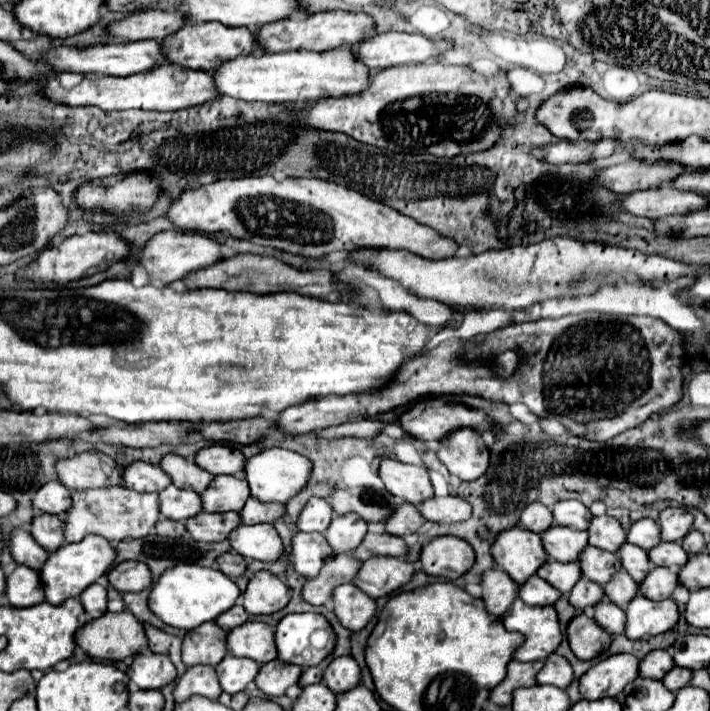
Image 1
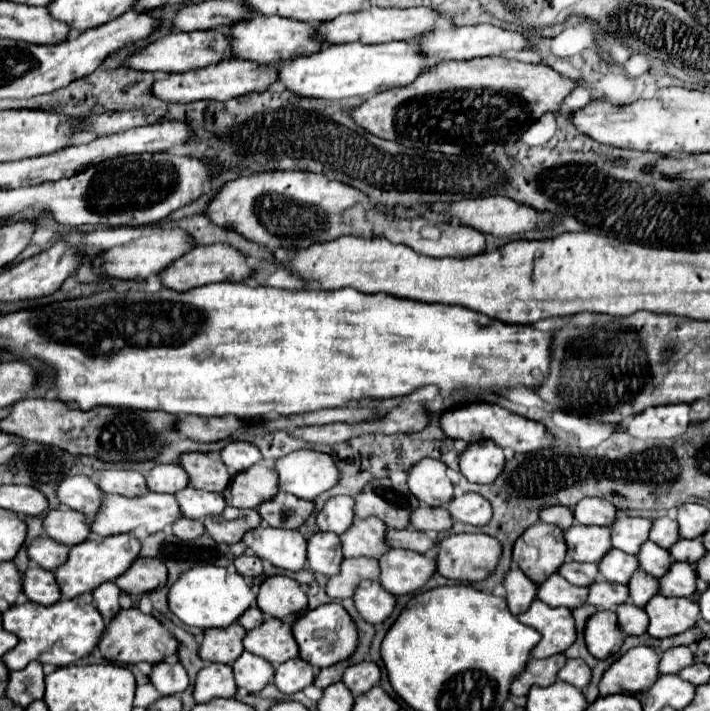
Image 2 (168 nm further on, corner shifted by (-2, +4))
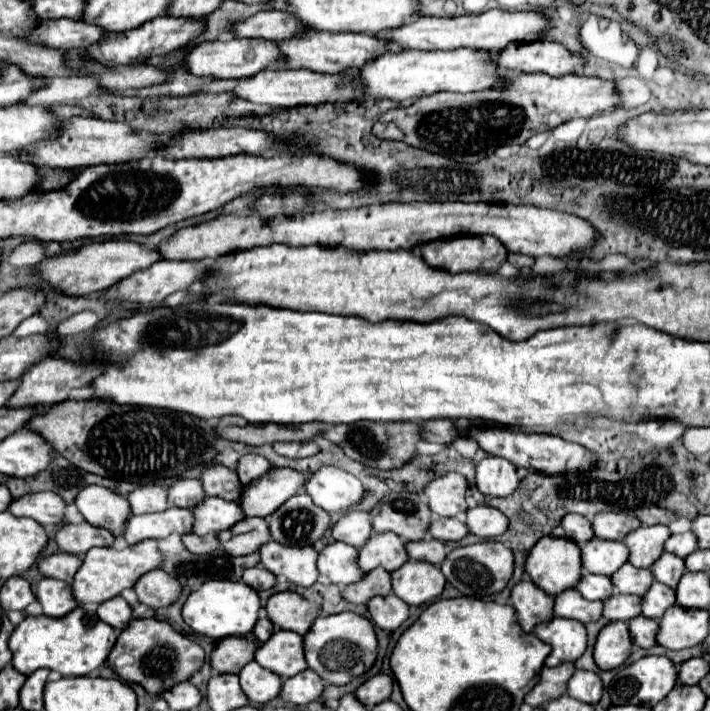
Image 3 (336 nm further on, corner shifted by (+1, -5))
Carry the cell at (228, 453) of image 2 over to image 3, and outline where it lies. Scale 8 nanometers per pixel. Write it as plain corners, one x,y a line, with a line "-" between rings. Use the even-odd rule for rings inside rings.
245,454
245,456
239,460
237,474
239,474
243,486
247,486
247,484
259,480
269,468
271,468
271,464
269,464
267,458
257,456
257,454

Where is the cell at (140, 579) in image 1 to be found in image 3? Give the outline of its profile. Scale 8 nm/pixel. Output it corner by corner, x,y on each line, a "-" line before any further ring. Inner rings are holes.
153,570
139,578
135,592
141,604
157,610
177,602
177,598
181,596
181,584
177,582
177,578
165,574
163,570

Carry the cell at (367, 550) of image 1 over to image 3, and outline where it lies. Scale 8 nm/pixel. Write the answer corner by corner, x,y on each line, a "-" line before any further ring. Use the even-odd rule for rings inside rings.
435,538
419,540
419,542
409,542
407,550
409,550
411,560
427,560
429,564
435,564
435,566
439,566
445,560
445,556
447,556
445,544
435,540

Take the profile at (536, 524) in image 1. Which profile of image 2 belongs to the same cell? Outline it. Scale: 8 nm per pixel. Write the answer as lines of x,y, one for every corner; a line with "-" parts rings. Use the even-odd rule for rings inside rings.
554,505
554,507
540,509
540,521
542,521
542,523
556,525
556,527
560,527
562,531
566,531
570,525
574,525
572,511
570,511
568,507
562,507
562,505

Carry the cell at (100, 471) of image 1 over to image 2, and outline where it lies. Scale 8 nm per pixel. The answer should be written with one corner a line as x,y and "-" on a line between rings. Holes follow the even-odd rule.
104,469
94,471
92,481
104,491
104,493
118,493
128,497
138,497
148,493
148,487
144,485
144,475
138,471
126,471
126,469

